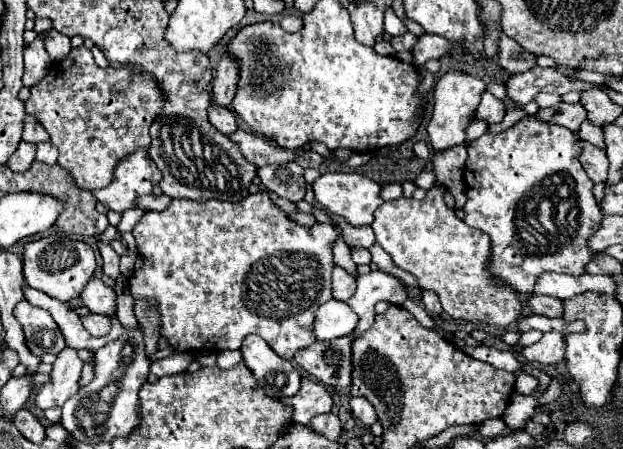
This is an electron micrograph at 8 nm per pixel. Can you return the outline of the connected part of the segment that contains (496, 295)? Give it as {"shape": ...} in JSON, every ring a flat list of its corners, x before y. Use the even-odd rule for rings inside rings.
{"shape":[[436,180,426,192,426,198,420,202,414,198,384,202,374,212,372,228,376,242,392,256,398,268,416,278,422,292,428,290,438,296,448,316,464,322,486,322,502,328,514,326,522,318,522,304,518,302,518,294,512,292,512,288,496,286,492,276,486,272,490,236,482,230,466,226,454,214,454,210,446,206,446,190,448,188]]}

